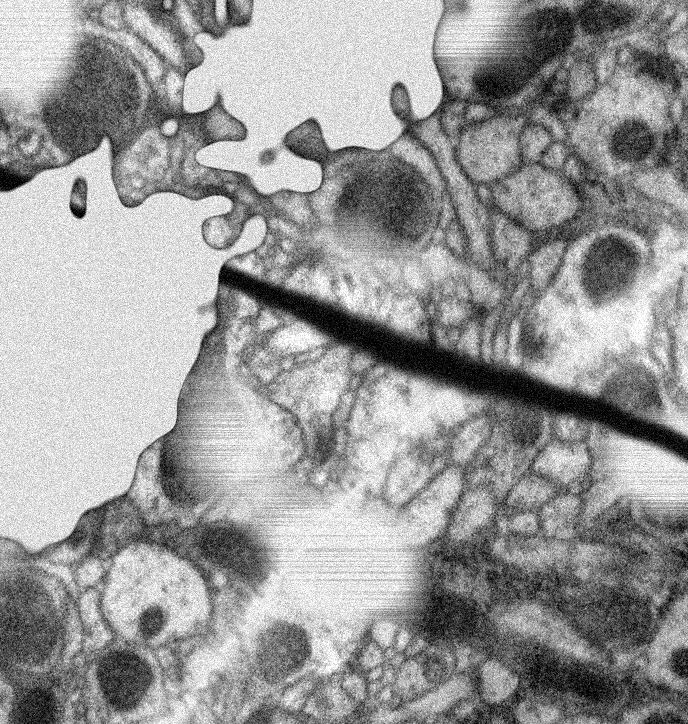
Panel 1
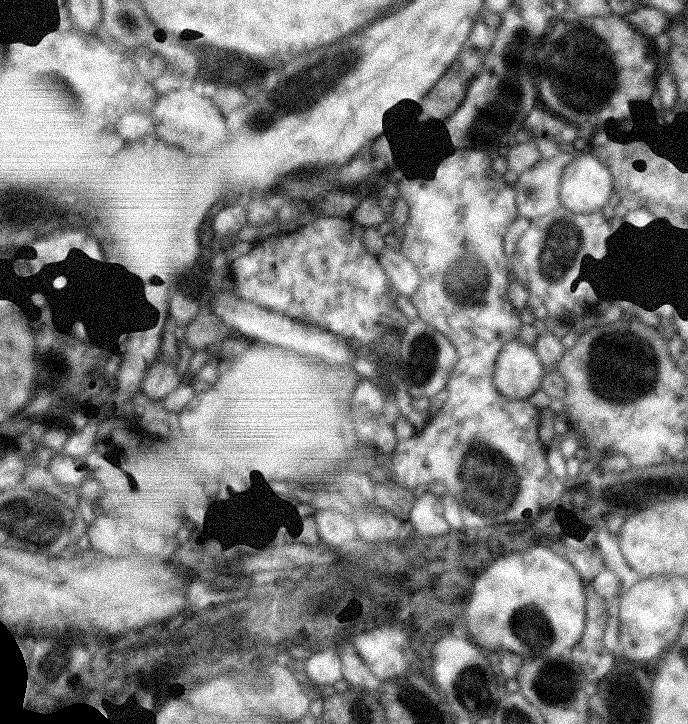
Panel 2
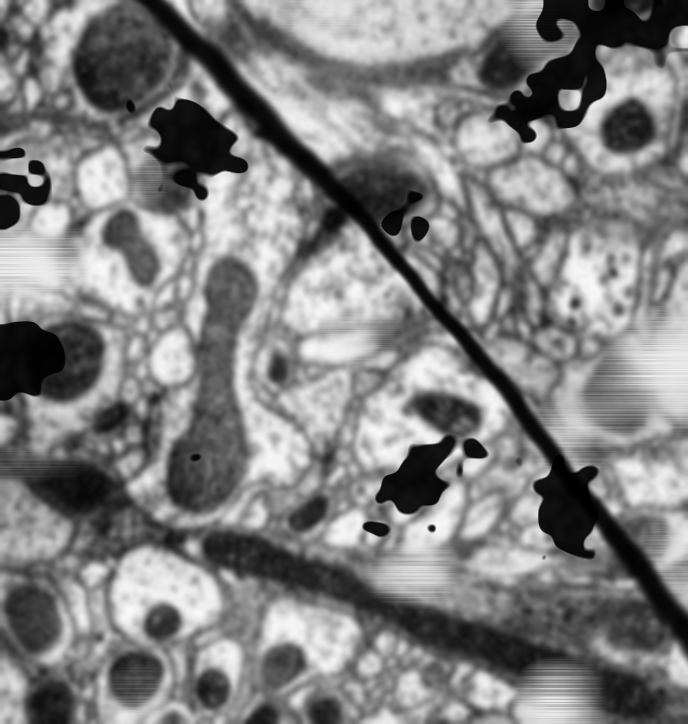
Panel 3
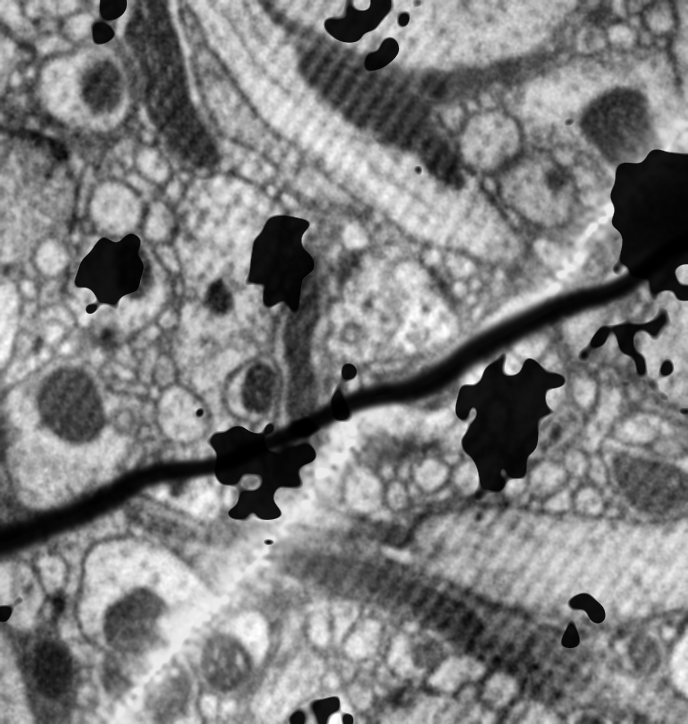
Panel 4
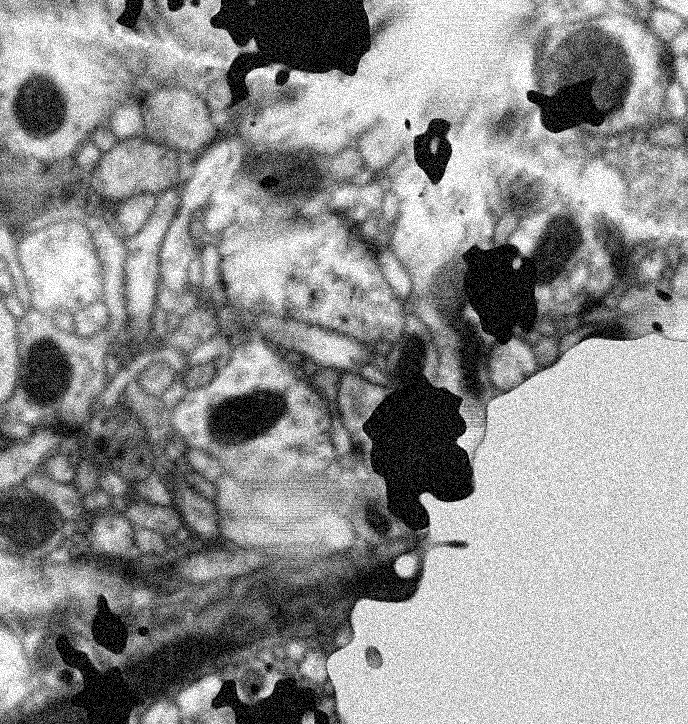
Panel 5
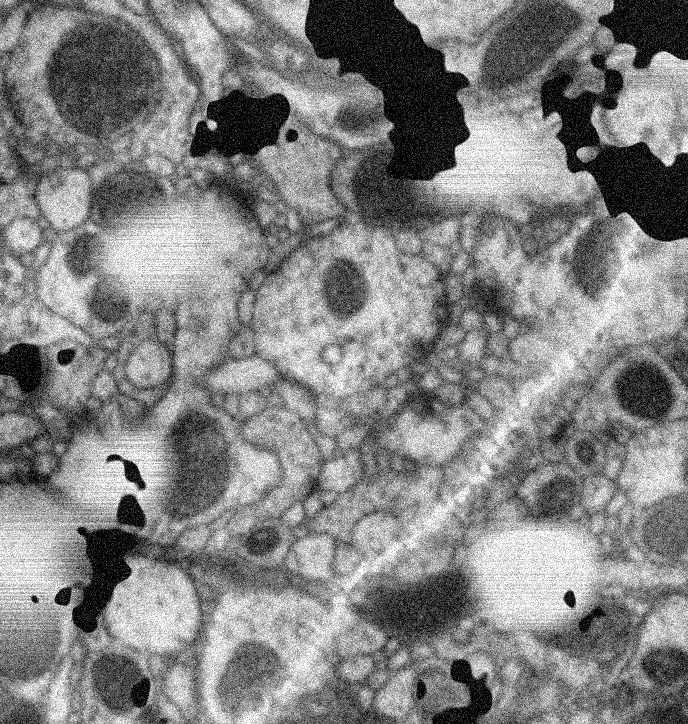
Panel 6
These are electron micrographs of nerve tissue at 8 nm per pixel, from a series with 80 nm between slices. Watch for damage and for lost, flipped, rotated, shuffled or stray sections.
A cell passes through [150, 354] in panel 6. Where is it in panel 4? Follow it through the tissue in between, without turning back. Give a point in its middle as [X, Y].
[180, 417]

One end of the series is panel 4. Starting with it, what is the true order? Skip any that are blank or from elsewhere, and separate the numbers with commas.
4, 2, 5, 3, 1, 6

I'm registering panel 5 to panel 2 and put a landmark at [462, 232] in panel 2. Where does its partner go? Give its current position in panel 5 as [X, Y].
[453, 229]

